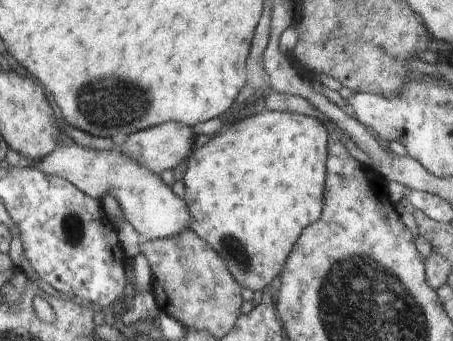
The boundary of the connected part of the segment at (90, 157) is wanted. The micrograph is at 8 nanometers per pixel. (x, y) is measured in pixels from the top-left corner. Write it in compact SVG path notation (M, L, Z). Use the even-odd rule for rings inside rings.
M66 141L57 145L45 160L27 164L49 177L57 176L74 184L81 192L102 202L107 193L111 194L124 212L124 218L144 240L165 240L181 235L184 227L189 227L190 214L184 199L175 195L172 187L167 186L161 176L133 162L121 150L111 146L110 150L98 151L81 148L75 143Z

